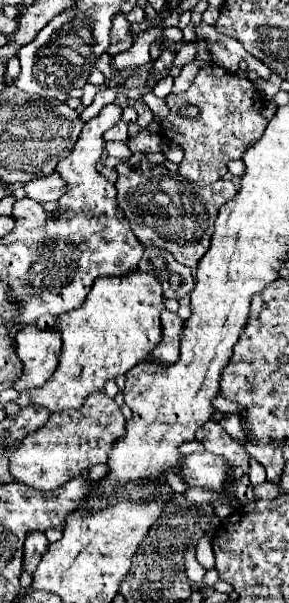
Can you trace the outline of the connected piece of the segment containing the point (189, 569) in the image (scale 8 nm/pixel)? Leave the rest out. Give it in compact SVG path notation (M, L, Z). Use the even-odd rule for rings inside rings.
M194 546L186 552L186 576L188 576L188 580L190 580L190 584L194 584L194 586L202 586L204 584L204 574L206 574L206 570L204 570L204 566L200 566L198 562L196 562L196 550L194 550Z

